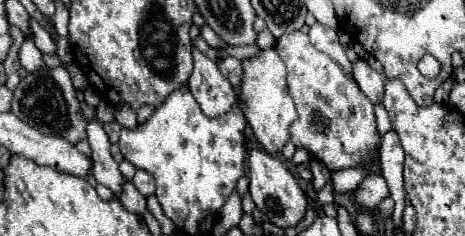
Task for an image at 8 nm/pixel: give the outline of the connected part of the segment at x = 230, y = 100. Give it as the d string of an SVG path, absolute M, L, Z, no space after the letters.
M192 49L194 55L194 71L188 79L188 87L198 101L200 109L208 117L218 117L226 113L236 103L236 93L230 81L218 71L216 63L200 53L198 49Z

